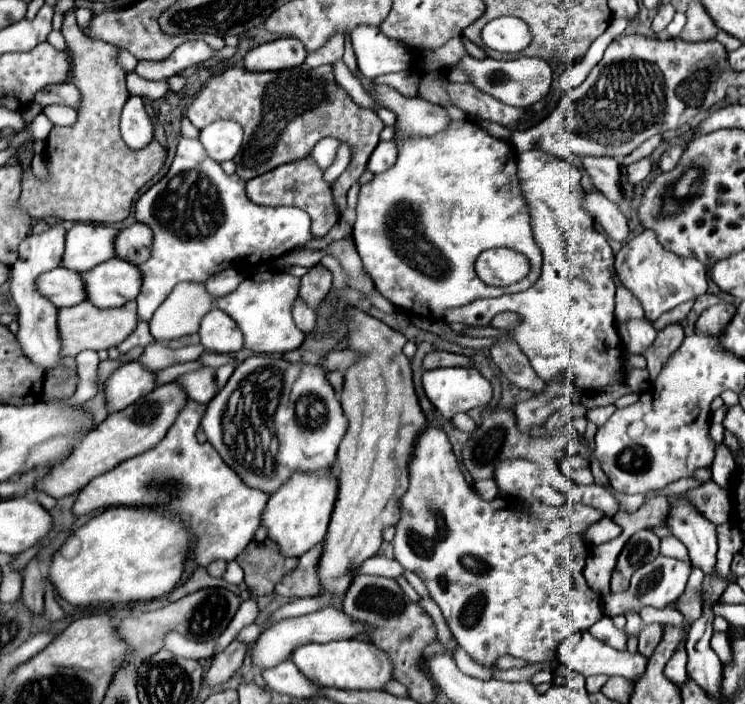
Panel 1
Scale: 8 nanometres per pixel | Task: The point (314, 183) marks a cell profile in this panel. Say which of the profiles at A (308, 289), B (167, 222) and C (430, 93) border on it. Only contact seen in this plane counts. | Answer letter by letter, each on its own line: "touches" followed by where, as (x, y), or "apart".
A: apart
B: touches (279, 206)
C: apart

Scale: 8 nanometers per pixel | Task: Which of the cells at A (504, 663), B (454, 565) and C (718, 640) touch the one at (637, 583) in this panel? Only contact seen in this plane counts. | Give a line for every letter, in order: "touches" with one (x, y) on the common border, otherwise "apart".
A: apart
B: touches (602, 605)
C: apart

